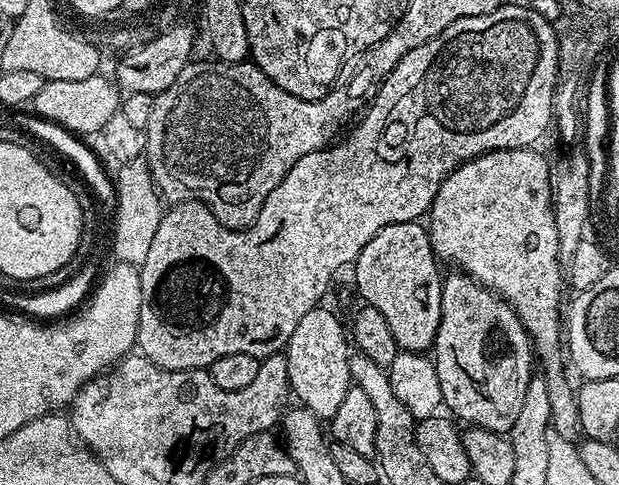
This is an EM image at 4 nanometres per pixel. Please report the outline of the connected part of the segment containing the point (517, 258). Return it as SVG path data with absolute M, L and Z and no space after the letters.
M536 148L527 149L500 149L499 151L491 151L484 153L478 157L473 157L470 161L465 161L456 169L455 172L449 173L447 179L439 187L439 191L435 195L433 205L429 208L427 214L427 228L429 238L431 239L431 247L433 252L437 254L442 262L450 261L453 267L460 272L469 274L474 277L478 283L487 286L492 293L497 293L504 299L507 304L513 308L519 315L519 319L523 323L523 327L529 333L529 339L533 343L536 360L545 370L543 376L547 383L547 397L551 399L551 411L553 412L553 420L551 425L559 428L561 434L567 439L576 442L582 436L581 424L579 423L579 411L575 400L575 389L566 377L567 361L563 356L563 329L561 333L561 277L563 281L563 268L560 261L559 234L555 227L555 215L553 214L553 189L554 182L551 180L551 165L545 162L545 157L541 153L536 153Z

